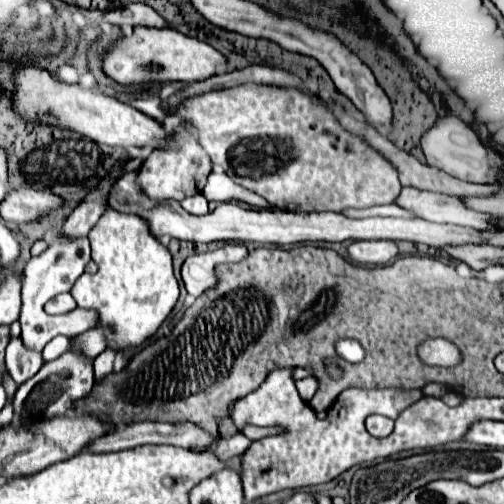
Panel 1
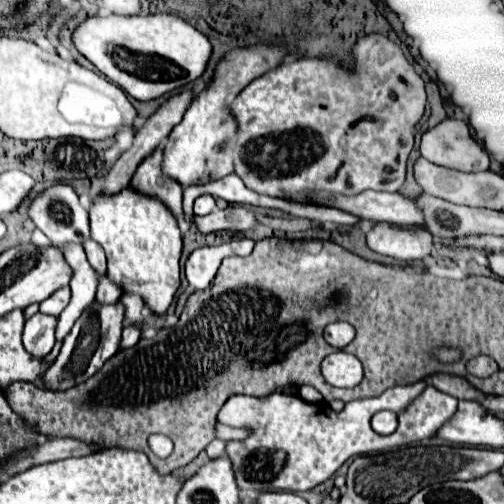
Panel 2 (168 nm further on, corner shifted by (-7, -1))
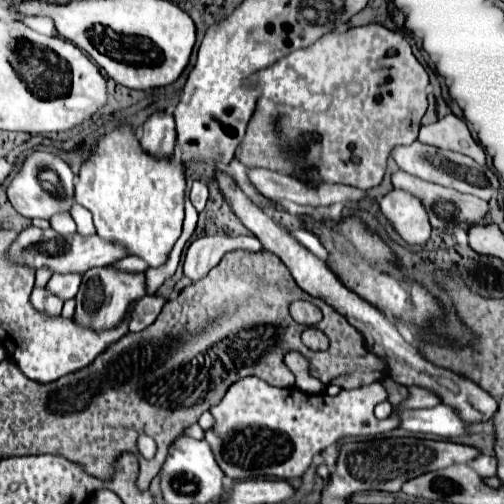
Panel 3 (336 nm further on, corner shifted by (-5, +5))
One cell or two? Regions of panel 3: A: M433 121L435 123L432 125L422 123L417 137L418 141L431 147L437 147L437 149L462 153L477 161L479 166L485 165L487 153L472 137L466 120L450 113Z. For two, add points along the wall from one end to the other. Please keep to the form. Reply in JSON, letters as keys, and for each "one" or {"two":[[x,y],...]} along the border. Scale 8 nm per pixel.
{"A":"one"}

